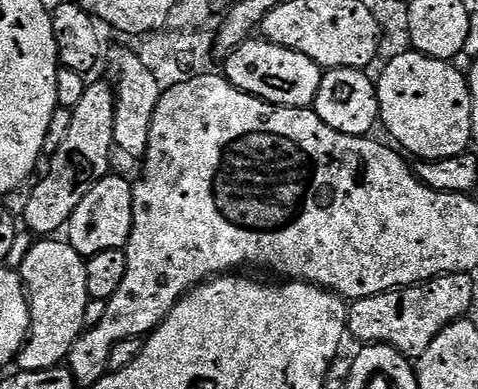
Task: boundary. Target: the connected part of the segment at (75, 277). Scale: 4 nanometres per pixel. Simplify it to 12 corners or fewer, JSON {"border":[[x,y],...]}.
{"border":[[43,237],[17,267],[31,304],[20,371],[58,367],[85,330],[85,259]]}

